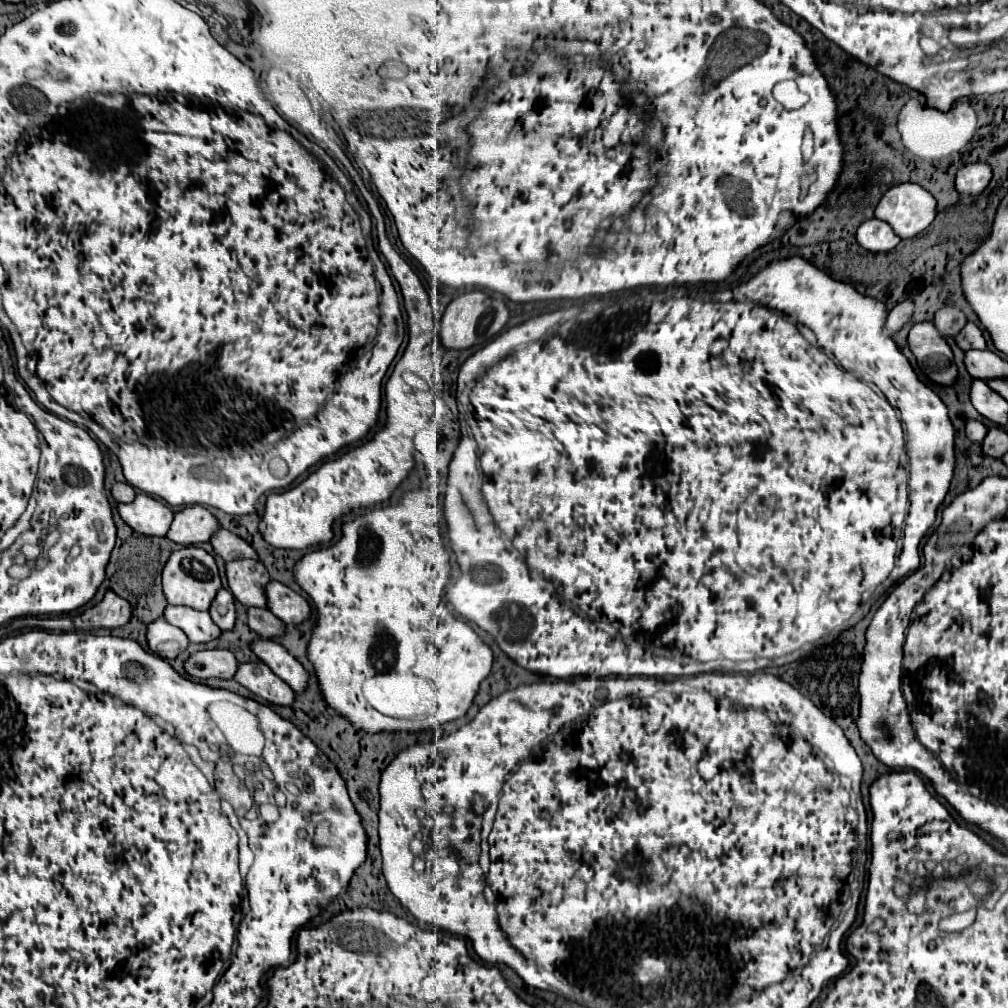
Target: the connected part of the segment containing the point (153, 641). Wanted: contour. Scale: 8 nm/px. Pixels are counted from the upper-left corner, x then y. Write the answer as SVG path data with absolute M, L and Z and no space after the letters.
M158 618L148 626L146 638L148 638L150 650L164 658L178 656L180 652L184 652L188 648L188 642L190 642L180 628L172 626L164 618Z

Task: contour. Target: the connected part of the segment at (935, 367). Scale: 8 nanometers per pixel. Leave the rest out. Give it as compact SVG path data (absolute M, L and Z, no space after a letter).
M918 322L908 334L910 350L918 358L920 368L936 384L950 386L958 378L958 366L946 338L938 332L934 322Z

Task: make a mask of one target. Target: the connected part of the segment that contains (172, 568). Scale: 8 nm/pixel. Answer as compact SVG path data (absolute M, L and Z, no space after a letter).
M188 546L188 548L180 548L172 552L172 556L168 558L162 570L162 584L164 584L166 600L170 604L182 604L196 610L210 610L218 590L222 588L216 560L206 550L196 546Z

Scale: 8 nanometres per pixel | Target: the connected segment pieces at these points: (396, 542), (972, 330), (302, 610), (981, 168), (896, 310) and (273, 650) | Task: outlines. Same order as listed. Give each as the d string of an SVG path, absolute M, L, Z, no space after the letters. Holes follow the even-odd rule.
M426 490L408 492L396 506L372 510L352 522L346 522L342 526L342 538L336 544L308 552L296 564L296 582L312 596L318 610L318 624L312 632L312 642L308 644L308 658L316 668L324 700L338 714L354 722L356 728L362 728L370 734L382 730L416 732L422 728L438 728L444 722L464 716L476 696L480 682L488 676L492 666L492 650L478 638L470 624L452 616L450 612L444 612L444 588L450 578L450 564L434 504L436 500L430 498ZM380 672L412 672L424 674L426 680L434 680L440 684L438 710L424 720L400 720L378 712L366 702L362 684Z
M968 322L964 326L964 330L956 336L956 342L962 350L972 350L972 348L988 348L988 342L986 342L986 334L974 324L974 322Z
M272 580L268 584L266 594L268 594L270 612L274 612L286 624L302 624L312 614L308 600L280 582Z
M986 162L966 164L956 174L956 190L960 194L980 194L992 178L992 168Z
M904 300L904 302L896 304L896 306L890 310L890 314L888 314L886 330L888 330L890 334L902 330L904 324L912 318L912 314L914 314L914 302L912 302L912 300Z
M254 640L252 650L262 662L272 668L274 674L278 674L286 684L290 684L296 694L308 688L306 668L282 644L274 640Z

